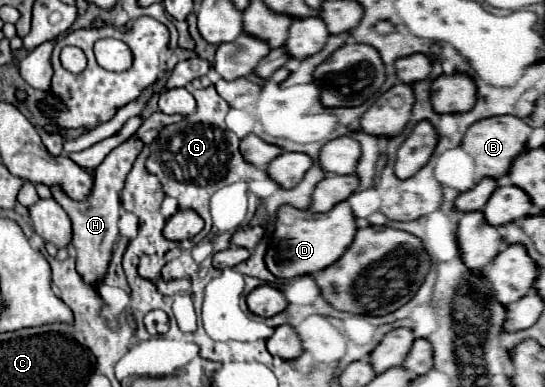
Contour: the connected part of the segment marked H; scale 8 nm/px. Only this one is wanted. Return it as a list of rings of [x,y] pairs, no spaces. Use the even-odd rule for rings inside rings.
[[[121,143],[117,149],[113,149],[103,163],[97,167],[95,175],[95,189],[91,193],[91,201],[73,201],[67,195],[61,195],[61,187],[51,187],[53,199],[61,203],[61,207],[67,211],[71,223],[73,223],[73,249],[75,249],[75,269],[81,275],[83,283],[91,285],[93,289],[99,287],[99,283],[105,279],[111,257],[113,257],[113,243],[119,235],[117,221],[119,221],[119,195],[123,191],[125,175],[129,173],[129,167],[133,165],[133,159],[137,157],[137,151],[143,149],[143,143]]]

